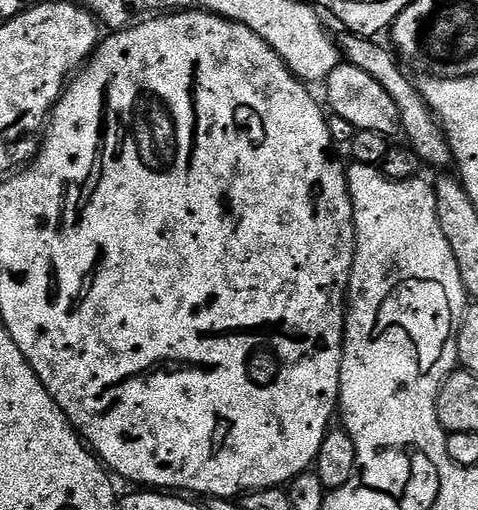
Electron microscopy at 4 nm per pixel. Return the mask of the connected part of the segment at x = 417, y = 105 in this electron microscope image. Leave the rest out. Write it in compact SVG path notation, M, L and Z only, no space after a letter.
M350 33L344 34L342 43L341 39L341 55L346 62L353 64L357 69L361 69L361 73L369 73L369 77L373 77L377 81L377 85L381 85L381 89L385 89L385 93L389 93L389 97L393 97L393 105L397 105L399 110L399 127L405 138L406 146L411 148L411 152L419 158L420 164L431 167L448 167L452 166L453 160L451 158L451 146L447 140L447 134L443 132L443 126L440 125L434 113L429 109L429 105L421 97L418 86L413 82L411 83L412 76L401 66L400 60L396 58L390 50L386 51L381 44L375 43L374 38L364 37L362 35L352 35Z

